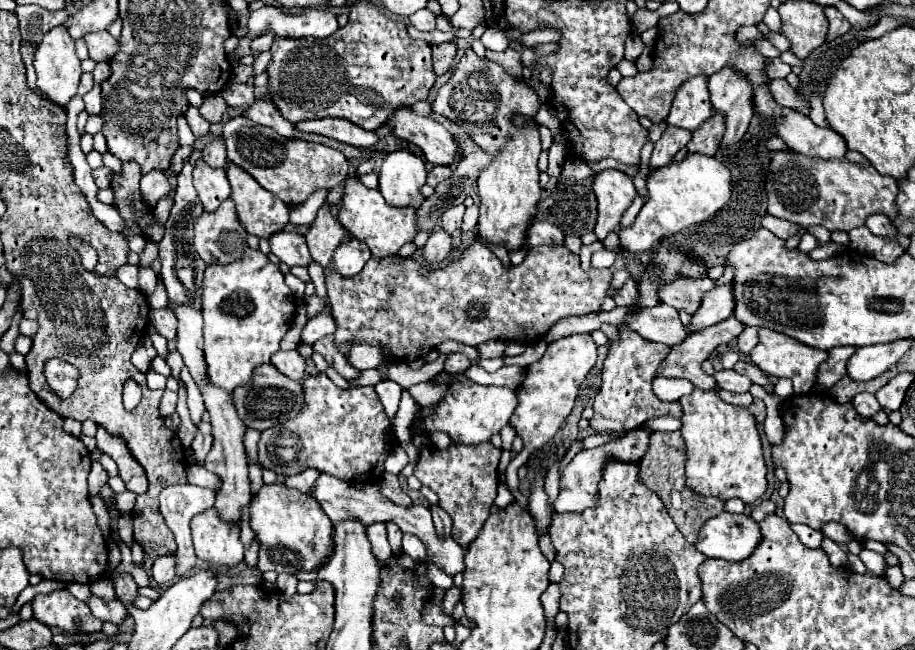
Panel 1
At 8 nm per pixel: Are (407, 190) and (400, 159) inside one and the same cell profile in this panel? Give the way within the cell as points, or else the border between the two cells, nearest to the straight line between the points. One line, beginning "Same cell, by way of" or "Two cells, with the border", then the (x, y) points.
Same cell, by way of (404, 175)

